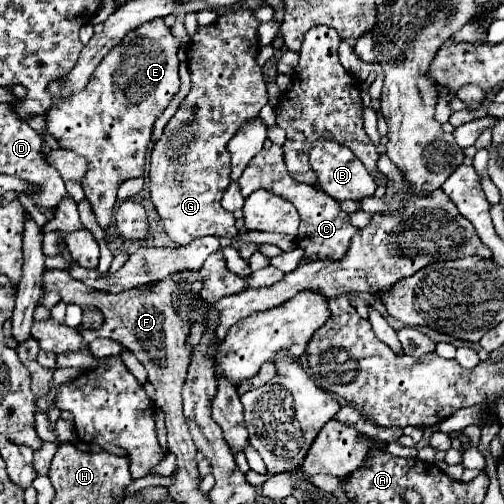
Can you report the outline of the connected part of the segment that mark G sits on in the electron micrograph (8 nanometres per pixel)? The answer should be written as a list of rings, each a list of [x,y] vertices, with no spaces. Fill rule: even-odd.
[[[238,9],[218,17],[209,26],[199,27],[188,43],[188,67],[192,75],[192,89],[180,103],[176,115],[168,121],[162,139],[152,149],[150,163],[150,195],[152,203],[162,217],[164,231],[180,245],[188,245],[198,237],[234,237],[238,233],[234,215],[222,207],[222,195],[230,185],[230,151],[228,141],[236,135],[242,123],[258,117],[260,109],[268,103],[268,93],[262,77],[262,69],[256,63],[258,55],[258,21],[248,9]]]

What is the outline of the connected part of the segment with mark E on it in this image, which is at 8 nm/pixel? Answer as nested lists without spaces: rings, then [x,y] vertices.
[[[164,19],[144,23],[126,33],[124,39],[112,47],[90,75],[84,89],[68,99],[60,99],[46,113],[48,131],[58,145],[88,161],[88,171],[80,183],[104,231],[112,223],[120,183],[144,175],[152,125],[180,91],[178,47],[180,41],[164,25]]]

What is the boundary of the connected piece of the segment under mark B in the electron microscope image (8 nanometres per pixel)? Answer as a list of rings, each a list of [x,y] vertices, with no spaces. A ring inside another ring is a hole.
[[[332,141],[314,143],[314,147],[310,151],[310,165],[316,171],[320,191],[324,191],[326,195],[330,195],[336,201],[344,201],[344,199],[360,201],[360,199],[372,197],[378,187],[376,181],[372,179],[372,175],[368,173],[368,169],[362,165],[362,161],[356,159],[356,155],[348,147],[332,143]]]

